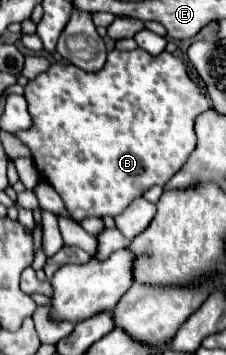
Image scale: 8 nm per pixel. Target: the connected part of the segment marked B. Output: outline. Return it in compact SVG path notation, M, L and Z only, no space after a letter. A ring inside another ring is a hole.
M134 49L134 51L110 51L108 53L108 61L104 65L102 71L98 73L86 73L70 63L52 63L44 73L40 73L38 77L34 77L28 85L26 85L26 91L24 91L24 97L28 99L28 105L30 105L30 113L32 113L32 119L34 119L34 125L28 129L28 131L20 131L16 137L26 143L32 151L32 157L34 157L34 163L40 171L40 175L56 189L56 193L62 197L68 213L72 215L74 221L82 221L86 217L116 217L120 215L130 203L132 199L136 197L142 197L144 191L148 191L150 187L154 185L160 185L164 187L164 183L168 183L168 179L186 163L186 159L190 157L192 149L196 147L196 135L194 135L194 117L200 115L202 111L210 109L210 101L208 97L200 91L198 83L192 81L188 77L188 71L186 71L186 65L182 59L174 57L172 53L168 51L162 51L160 55L150 55L146 53L144 49Z

